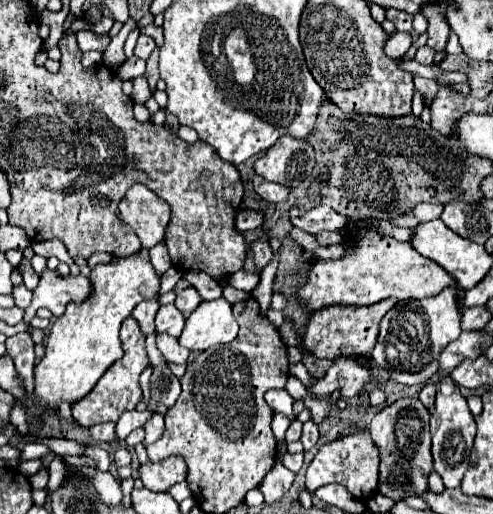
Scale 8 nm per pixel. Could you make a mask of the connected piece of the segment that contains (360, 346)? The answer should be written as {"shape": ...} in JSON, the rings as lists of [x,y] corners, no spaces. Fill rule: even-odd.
{"shape":[[[395,299],[379,301],[371,307],[353,307],[353,305],[335,305],[315,311],[309,317],[305,335],[301,339],[303,347],[321,359],[337,359],[343,355],[369,355],[375,347],[379,335],[379,321],[395,305]]]}

